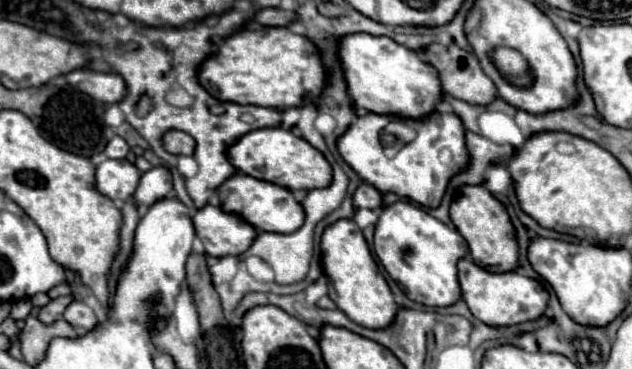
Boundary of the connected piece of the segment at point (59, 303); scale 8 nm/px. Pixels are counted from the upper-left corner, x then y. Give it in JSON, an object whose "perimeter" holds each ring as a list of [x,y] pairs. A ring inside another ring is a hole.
{"perimeter":[[[66,295],[66,297],[56,297],[52,299],[48,305],[44,305],[38,313],[38,319],[44,323],[44,325],[52,325],[54,321],[58,321],[64,313],[64,309],[72,303],[72,297]]]}

